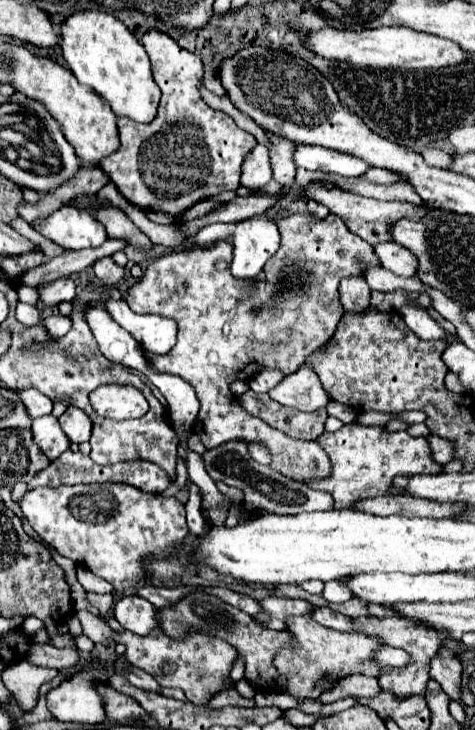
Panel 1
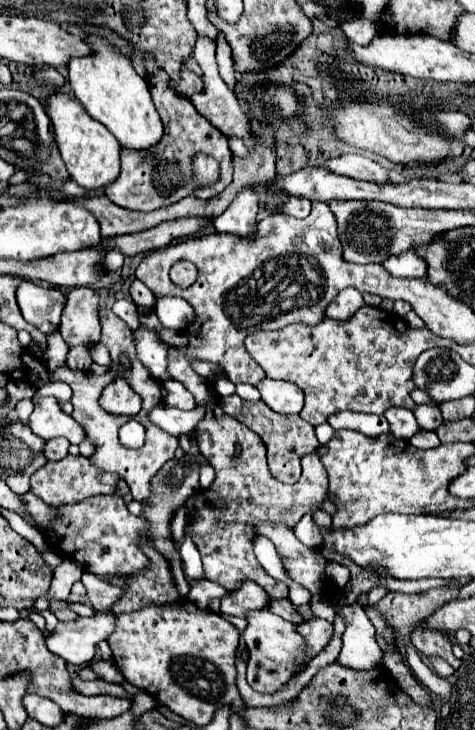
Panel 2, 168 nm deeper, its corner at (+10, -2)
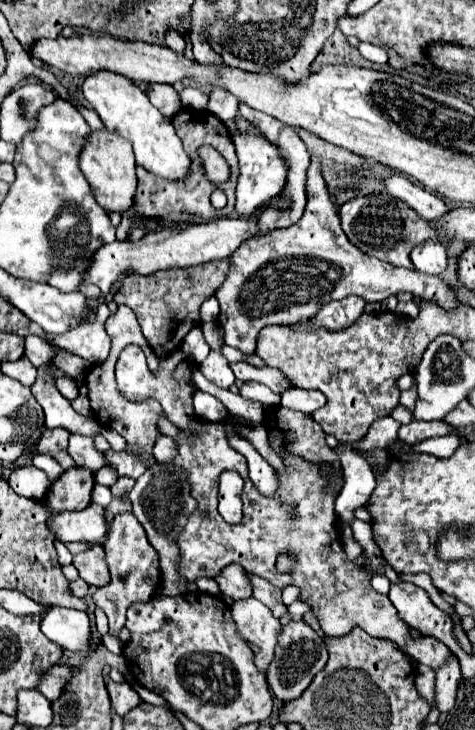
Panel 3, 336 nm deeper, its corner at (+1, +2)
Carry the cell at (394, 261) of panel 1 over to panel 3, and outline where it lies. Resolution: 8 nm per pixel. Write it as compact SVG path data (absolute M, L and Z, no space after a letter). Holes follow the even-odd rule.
M427 240L411 250L411 260L417 272L437 276L447 268L447 250L439 240Z

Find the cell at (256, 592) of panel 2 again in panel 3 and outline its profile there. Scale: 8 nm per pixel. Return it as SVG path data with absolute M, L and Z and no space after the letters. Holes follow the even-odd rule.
M229 564L221 570L219 576L215 576L215 582L221 588L221 594L233 598L233 600L241 600L241 598L249 598L249 580L247 580L247 572L239 566L239 564Z

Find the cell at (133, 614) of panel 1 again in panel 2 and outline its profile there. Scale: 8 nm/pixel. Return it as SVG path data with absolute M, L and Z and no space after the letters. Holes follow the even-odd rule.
M112 610L96 612L90 618L74 622L58 622L56 630L46 638L46 646L68 664L88 664L98 642L106 640L116 630L116 614Z

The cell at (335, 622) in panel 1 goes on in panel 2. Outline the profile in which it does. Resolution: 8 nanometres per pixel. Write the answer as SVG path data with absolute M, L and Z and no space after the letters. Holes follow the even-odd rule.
M272 600L272 604L268 606L268 610L274 612L274 614L278 614L278 616L284 618L284 620L294 622L294 624L304 624L304 622L306 622L306 620L298 614L298 610L292 606L290 600Z

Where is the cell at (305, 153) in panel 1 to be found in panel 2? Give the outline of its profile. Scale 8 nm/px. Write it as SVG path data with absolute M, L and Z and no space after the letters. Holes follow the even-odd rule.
M344 154L338 158L328 158L324 162L324 168L328 168L334 174L356 178L356 180L370 180L370 182L388 180L388 170L384 166L360 154Z

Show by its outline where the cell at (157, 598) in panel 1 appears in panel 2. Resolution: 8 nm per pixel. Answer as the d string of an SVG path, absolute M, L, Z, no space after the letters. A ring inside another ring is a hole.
M84 572L82 582L88 590L88 600L94 606L94 610L108 610L110 606L114 606L116 602L122 600L124 596L124 588L118 584L104 584L102 580L96 580L96 576L92 576L90 572Z

